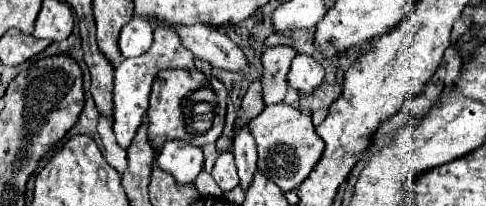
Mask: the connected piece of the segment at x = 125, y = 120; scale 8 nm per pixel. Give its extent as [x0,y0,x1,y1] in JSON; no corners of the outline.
[113,28,193,148]

